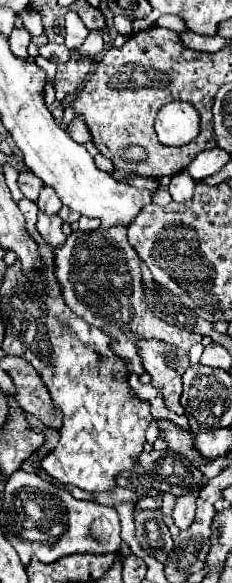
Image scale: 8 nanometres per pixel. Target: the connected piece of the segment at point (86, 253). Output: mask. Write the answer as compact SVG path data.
M123 225L111 229L71 233L63 243L63 247L55 249L55 277L67 307L75 311L75 315L83 317L89 325L99 327L113 339L111 349L119 359L125 361L129 373L137 375L145 373L137 347L141 339L157 339L185 353L195 343L201 343L201 335L169 325L153 315L145 299L141 279L141 259L137 251L129 245L127 231L123 229Z

